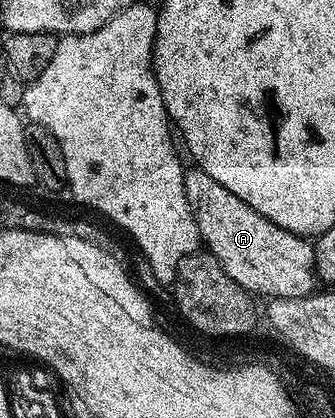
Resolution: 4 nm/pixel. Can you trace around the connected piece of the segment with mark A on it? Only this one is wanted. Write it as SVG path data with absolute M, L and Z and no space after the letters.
M192 168L184 175L186 184L186 200L190 200L190 208L196 217L200 241L206 247L207 253L213 254L222 264L226 276L234 280L249 294L270 298L307 298L317 289L316 280L318 273L316 261L312 251L313 243L307 238L302 238L294 232L286 232L286 228L278 228L262 212L254 212L246 200L238 200L230 188L222 188L214 176L206 176L206 172L199 168Z

